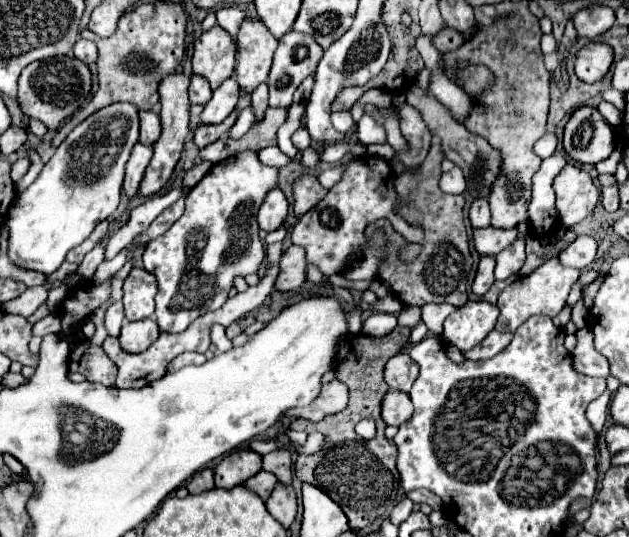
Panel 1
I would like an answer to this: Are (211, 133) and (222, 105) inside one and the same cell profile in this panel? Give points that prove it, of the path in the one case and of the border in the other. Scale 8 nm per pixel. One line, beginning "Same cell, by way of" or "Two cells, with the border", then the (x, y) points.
Two cells, with the border (199, 125), (221, 124), (236, 109)

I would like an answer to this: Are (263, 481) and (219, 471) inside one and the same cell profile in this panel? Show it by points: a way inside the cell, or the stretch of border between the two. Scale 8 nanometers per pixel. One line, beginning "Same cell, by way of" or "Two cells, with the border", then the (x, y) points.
Two cells, with the border (244, 485), (246, 483), (246, 480), (249, 480), (250, 478), (252, 478), (252, 476), (255, 476), (256, 474), (258, 474), (260, 470), (263, 469)

